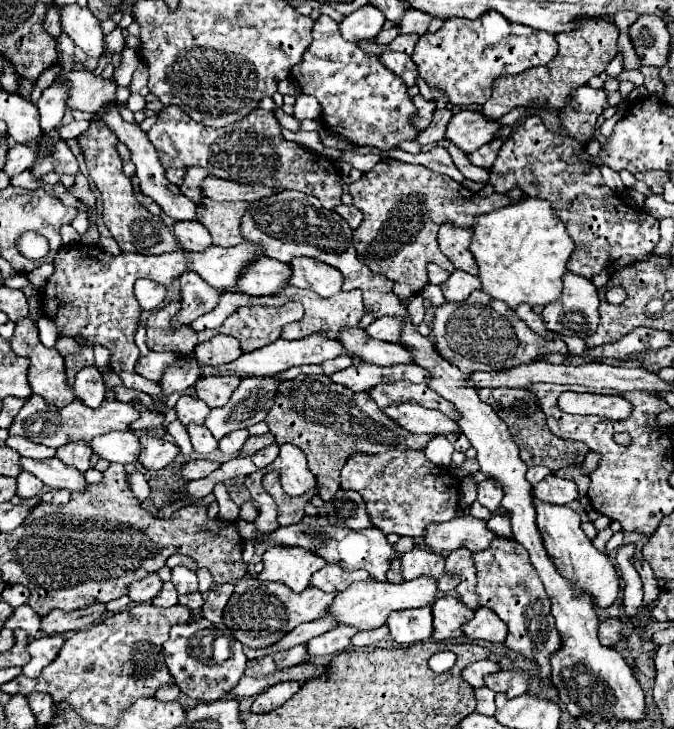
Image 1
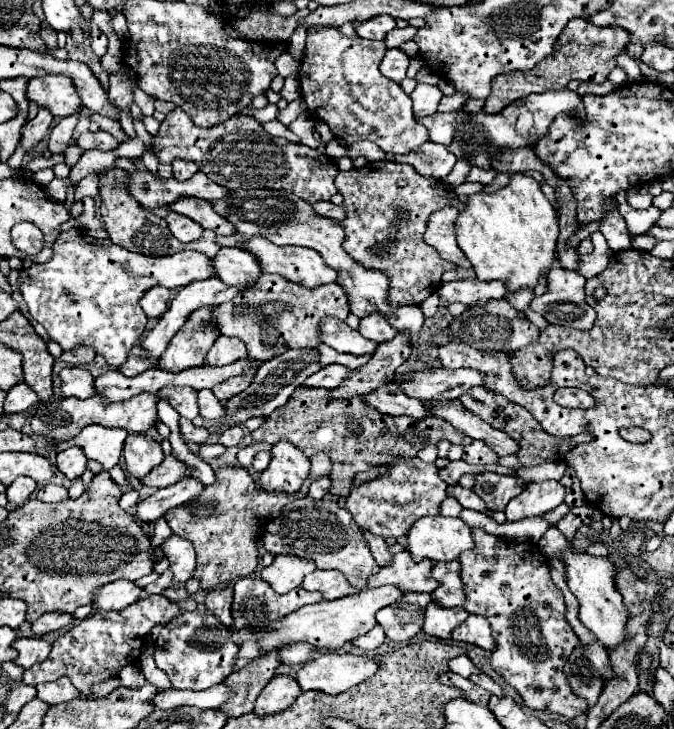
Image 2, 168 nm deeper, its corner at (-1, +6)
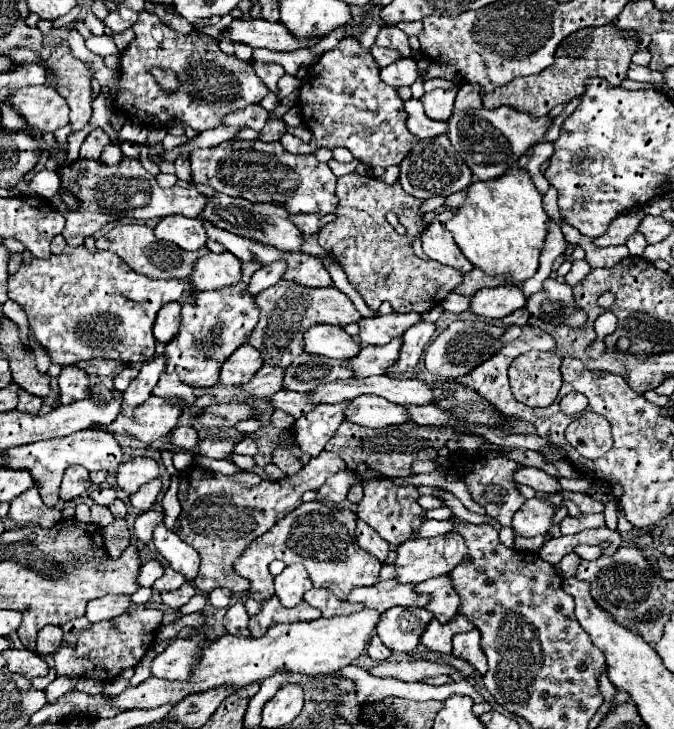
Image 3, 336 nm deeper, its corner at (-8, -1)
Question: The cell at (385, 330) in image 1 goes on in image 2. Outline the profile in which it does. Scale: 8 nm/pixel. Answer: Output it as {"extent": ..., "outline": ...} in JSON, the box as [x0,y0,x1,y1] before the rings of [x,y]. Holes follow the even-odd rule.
{"extent":[359,313,397,341],"outline":[[[373,313],[369,317],[363,317],[361,325],[359,325],[359,331],[363,333],[363,337],[373,339],[373,341],[389,341],[397,335],[397,331],[385,321],[385,317],[381,317],[377,313]]]}

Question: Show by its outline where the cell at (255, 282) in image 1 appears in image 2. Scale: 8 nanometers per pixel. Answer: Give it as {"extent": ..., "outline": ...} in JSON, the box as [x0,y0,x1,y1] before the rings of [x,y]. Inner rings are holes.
{"extent":[213,247,263,285],"outline":[[[223,247],[221,253],[217,253],[217,259],[213,257],[215,277],[225,281],[227,285],[255,285],[259,277],[263,275],[259,259],[245,251],[245,249],[229,249]]]}

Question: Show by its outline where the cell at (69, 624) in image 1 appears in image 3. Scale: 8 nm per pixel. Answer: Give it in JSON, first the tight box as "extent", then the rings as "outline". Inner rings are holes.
{"extent":[38,626,64,656],"outline":[[[46,626],[38,632],[38,656],[48,656],[48,654],[54,654],[60,644],[62,644],[62,638],[64,638],[64,632],[60,626]]]}

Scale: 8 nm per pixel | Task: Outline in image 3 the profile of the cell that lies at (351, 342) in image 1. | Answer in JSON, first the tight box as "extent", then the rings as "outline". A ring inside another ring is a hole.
{"extent":[304,324,360,360],"outline":[[[316,324],[304,332],[304,352],[308,354],[348,360],[356,356],[358,350],[360,350],[360,344],[352,336],[348,336],[340,326]]]}

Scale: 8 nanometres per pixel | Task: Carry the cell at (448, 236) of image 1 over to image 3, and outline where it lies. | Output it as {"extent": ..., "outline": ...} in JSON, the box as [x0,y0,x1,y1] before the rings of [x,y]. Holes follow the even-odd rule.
{"extent":[422,218,474,274],"outline":[[[436,218],[432,224],[428,224],[428,228],[424,230],[422,234],[422,248],[424,248],[424,254],[430,258],[430,260],[436,260],[440,264],[446,264],[446,266],[452,266],[456,270],[460,270],[462,274],[464,272],[470,272],[474,266],[466,260],[466,256],[460,252],[460,248],[456,246],[454,238],[452,238],[452,232],[448,232],[444,228],[444,224],[440,222],[440,218]]]}

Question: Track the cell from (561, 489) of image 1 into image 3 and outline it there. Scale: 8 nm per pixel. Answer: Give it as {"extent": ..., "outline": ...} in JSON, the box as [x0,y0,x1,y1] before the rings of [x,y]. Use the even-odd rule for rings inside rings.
{"extent":[512,498,554,538],"outline":[[[540,498],[526,500],[524,506],[514,514],[512,528],[518,536],[524,536],[524,538],[546,534],[546,530],[552,526],[552,514],[554,514],[552,504]]]}

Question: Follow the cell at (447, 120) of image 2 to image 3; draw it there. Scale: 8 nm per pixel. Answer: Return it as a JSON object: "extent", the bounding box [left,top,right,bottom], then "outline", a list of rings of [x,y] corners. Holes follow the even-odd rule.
{"extent":[404,100,448,138],"outline":[[[408,100],[404,102],[404,110],[408,114],[406,118],[406,126],[408,130],[416,136],[416,138],[434,138],[438,136],[440,132],[446,132],[448,130],[448,124],[446,122],[436,122],[436,120],[430,120],[426,114],[424,114],[424,108],[422,108],[422,102],[420,100]]]}

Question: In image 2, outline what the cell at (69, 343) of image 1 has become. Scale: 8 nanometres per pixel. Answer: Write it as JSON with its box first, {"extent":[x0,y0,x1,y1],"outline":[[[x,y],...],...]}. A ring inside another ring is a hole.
{"extent":[61,345,95,365],"outline":[[[79,345],[75,349],[69,349],[69,351],[63,351],[61,359],[65,363],[71,363],[71,365],[85,365],[85,363],[91,363],[95,357],[95,349],[93,347],[85,347],[85,345]]]}

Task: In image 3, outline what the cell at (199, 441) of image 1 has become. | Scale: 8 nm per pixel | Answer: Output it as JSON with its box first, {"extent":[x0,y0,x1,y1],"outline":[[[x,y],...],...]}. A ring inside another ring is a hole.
{"extent":[170,426,198,450],"outline":[[[178,426],[170,432],[170,442],[176,450],[192,450],[198,444],[198,434],[192,426]]]}

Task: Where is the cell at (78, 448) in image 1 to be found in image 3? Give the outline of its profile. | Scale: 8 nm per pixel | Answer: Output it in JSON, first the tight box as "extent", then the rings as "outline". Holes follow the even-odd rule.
{"extent":[60,466,90,500],"outline":[[[70,466],[64,472],[62,478],[62,486],[60,486],[60,498],[62,500],[74,500],[80,498],[88,492],[90,488],[90,478],[88,478],[88,470],[80,468],[80,466]]]}

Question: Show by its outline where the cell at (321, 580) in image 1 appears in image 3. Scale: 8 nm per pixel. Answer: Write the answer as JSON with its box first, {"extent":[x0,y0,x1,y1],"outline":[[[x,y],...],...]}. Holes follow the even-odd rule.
{"extent":[304,588,364,618],"outline":[[[326,588],[308,590],[304,594],[304,602],[318,608],[324,618],[340,616],[340,614],[354,614],[364,608],[364,604],[350,604],[346,600],[336,600],[336,596],[332,596],[332,592],[328,592]]]}

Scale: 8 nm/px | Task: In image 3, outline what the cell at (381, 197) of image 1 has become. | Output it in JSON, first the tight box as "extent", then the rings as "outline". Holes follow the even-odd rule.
{"extent":[318,172,462,312],"outline":[[[350,172],[342,178],[338,178],[338,186],[336,186],[336,196],[340,200],[338,208],[336,208],[336,218],[334,222],[326,224],[320,234],[318,234],[318,244],[330,252],[336,262],[342,266],[342,270],[348,276],[348,282],[360,292],[360,296],[364,298],[364,302],[368,304],[370,310],[378,312],[382,302],[390,302],[392,308],[396,312],[428,312],[430,308],[438,306],[460,282],[462,282],[462,272],[450,268],[450,266],[442,266],[440,262],[434,260],[420,260],[410,246],[410,240],[424,232],[422,226],[422,214],[418,210],[418,206],[422,204],[420,200],[408,196],[402,188],[400,182],[396,184],[384,184],[380,178],[374,176],[360,176],[356,172]],[[386,212],[394,212],[398,214],[400,224],[406,228],[406,234],[398,234],[388,222],[386,222]]]}

